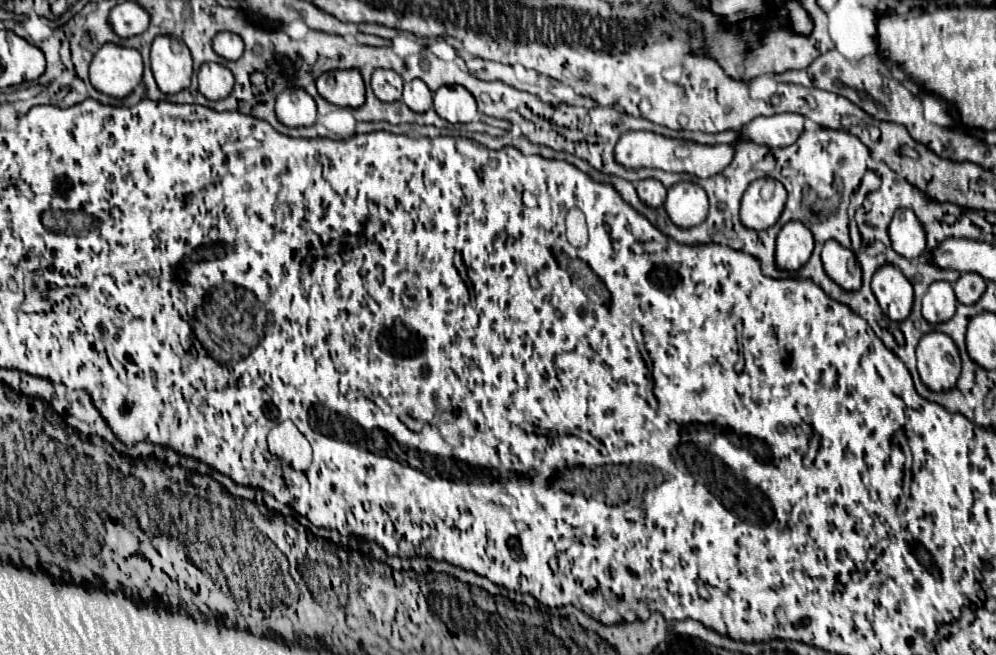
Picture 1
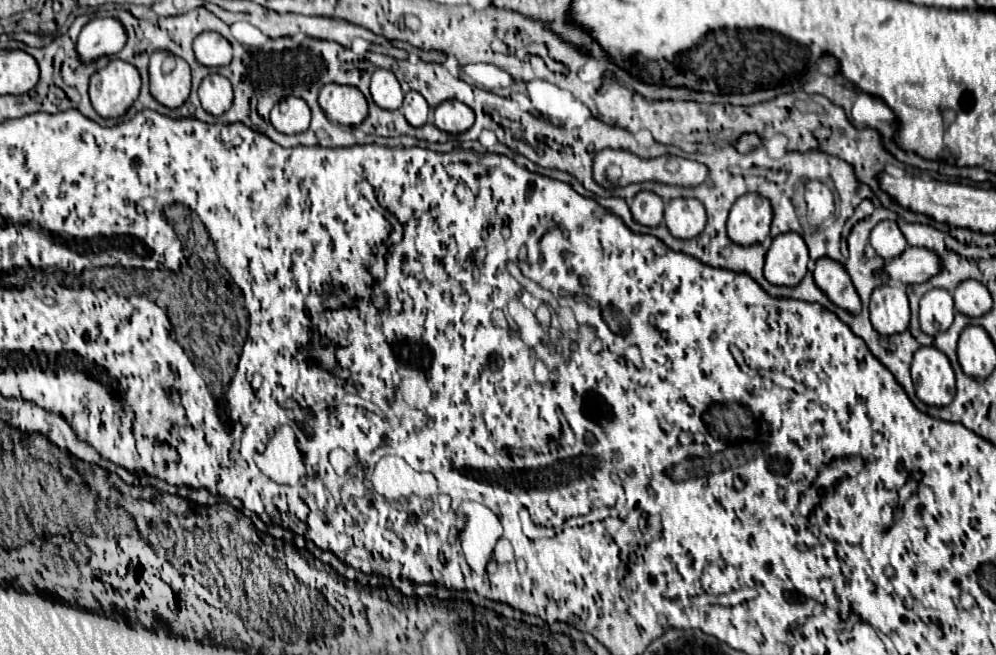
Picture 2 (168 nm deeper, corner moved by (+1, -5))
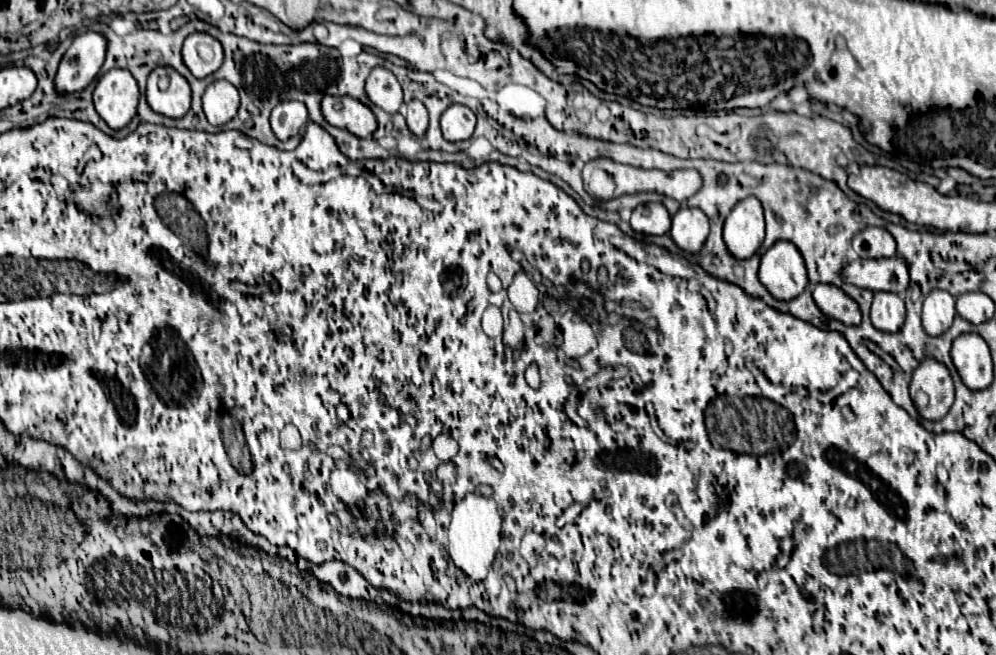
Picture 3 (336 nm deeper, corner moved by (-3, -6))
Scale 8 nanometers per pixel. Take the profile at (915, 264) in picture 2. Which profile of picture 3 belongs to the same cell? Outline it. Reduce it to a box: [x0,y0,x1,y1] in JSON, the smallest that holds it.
[843,254,909,294]

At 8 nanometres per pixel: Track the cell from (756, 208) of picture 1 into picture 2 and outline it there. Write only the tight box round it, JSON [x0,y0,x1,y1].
[727,193,773,247]

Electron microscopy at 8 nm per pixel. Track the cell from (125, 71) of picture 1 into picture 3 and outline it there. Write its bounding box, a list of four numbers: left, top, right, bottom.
[93,70,139,130]

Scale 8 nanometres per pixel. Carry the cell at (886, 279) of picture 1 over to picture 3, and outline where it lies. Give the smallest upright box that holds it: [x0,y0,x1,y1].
[871,292,905,332]

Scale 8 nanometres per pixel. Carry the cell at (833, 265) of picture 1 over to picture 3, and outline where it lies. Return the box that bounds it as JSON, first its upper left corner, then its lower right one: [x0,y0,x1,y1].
[813,284,861,326]

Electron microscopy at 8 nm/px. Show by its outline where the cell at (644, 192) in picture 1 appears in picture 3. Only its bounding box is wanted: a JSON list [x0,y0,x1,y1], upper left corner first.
[629,202,671,236]

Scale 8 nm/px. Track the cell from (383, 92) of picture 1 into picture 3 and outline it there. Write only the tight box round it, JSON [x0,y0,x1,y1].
[365,68,403,114]

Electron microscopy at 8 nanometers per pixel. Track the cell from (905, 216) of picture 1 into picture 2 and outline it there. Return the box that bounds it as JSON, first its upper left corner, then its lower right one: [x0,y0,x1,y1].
[869,221,907,261]

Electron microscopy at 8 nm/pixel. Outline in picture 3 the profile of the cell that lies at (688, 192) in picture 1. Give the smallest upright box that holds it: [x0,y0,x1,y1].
[669,206,709,254]

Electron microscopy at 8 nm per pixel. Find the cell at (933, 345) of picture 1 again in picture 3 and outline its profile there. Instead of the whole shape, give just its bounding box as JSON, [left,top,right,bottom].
[911,358,955,420]

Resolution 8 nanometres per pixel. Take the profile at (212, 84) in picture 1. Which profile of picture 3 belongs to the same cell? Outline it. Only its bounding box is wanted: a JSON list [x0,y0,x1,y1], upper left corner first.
[203,80,239,126]

